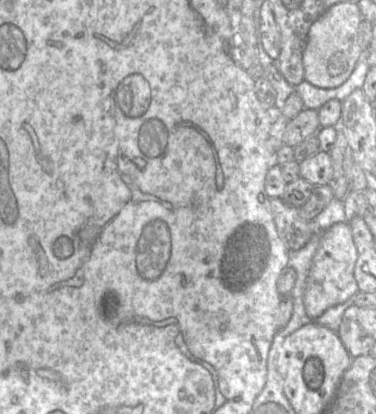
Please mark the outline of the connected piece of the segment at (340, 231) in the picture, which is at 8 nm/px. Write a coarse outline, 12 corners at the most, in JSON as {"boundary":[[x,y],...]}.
{"boundary":[[349,222],[322,233],[306,280],[310,318],[359,292]]}

